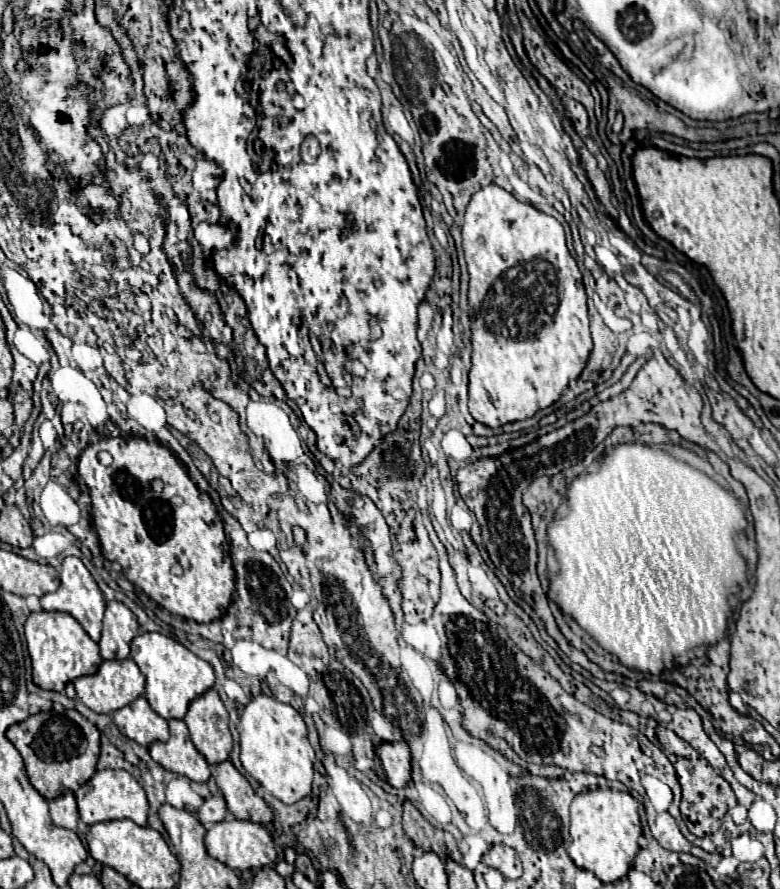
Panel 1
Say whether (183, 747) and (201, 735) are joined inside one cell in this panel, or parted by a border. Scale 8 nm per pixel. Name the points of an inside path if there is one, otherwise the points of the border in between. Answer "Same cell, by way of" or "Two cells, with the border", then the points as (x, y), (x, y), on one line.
Two cells, with the border (183, 719), (188, 726), (195, 748), (205, 756), (206, 761), (212, 767)

